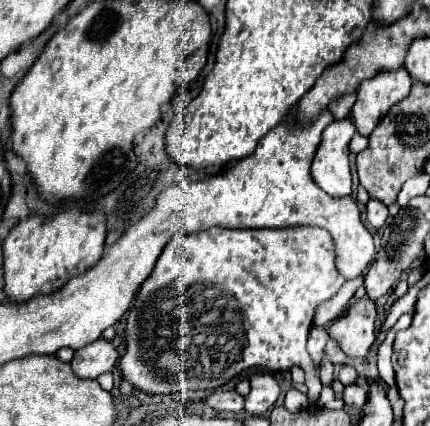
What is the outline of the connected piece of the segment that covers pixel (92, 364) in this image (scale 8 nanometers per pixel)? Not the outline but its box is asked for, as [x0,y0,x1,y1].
[71,339,119,379]

